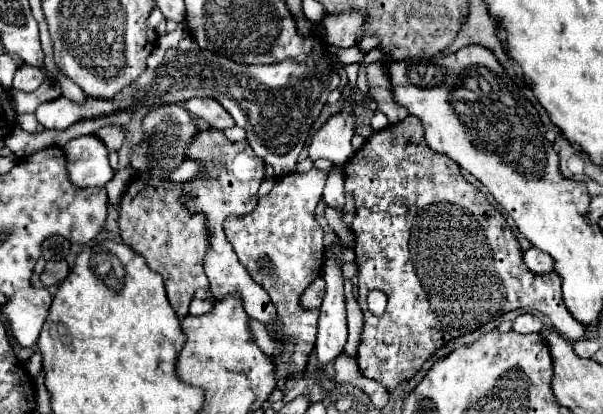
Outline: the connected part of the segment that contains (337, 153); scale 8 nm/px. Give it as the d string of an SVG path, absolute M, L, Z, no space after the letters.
M340 111L332 115L312 137L312 143L308 147L310 159L330 159L334 165L346 163L352 155L352 135L356 129L356 117L354 113Z

